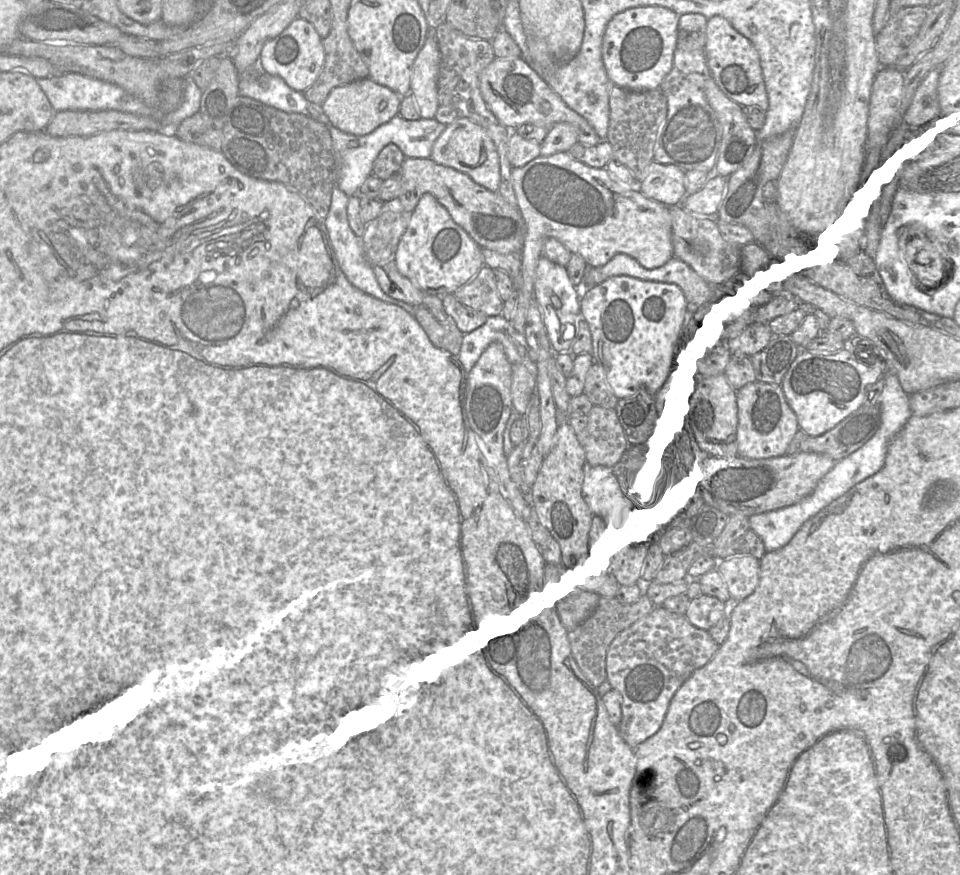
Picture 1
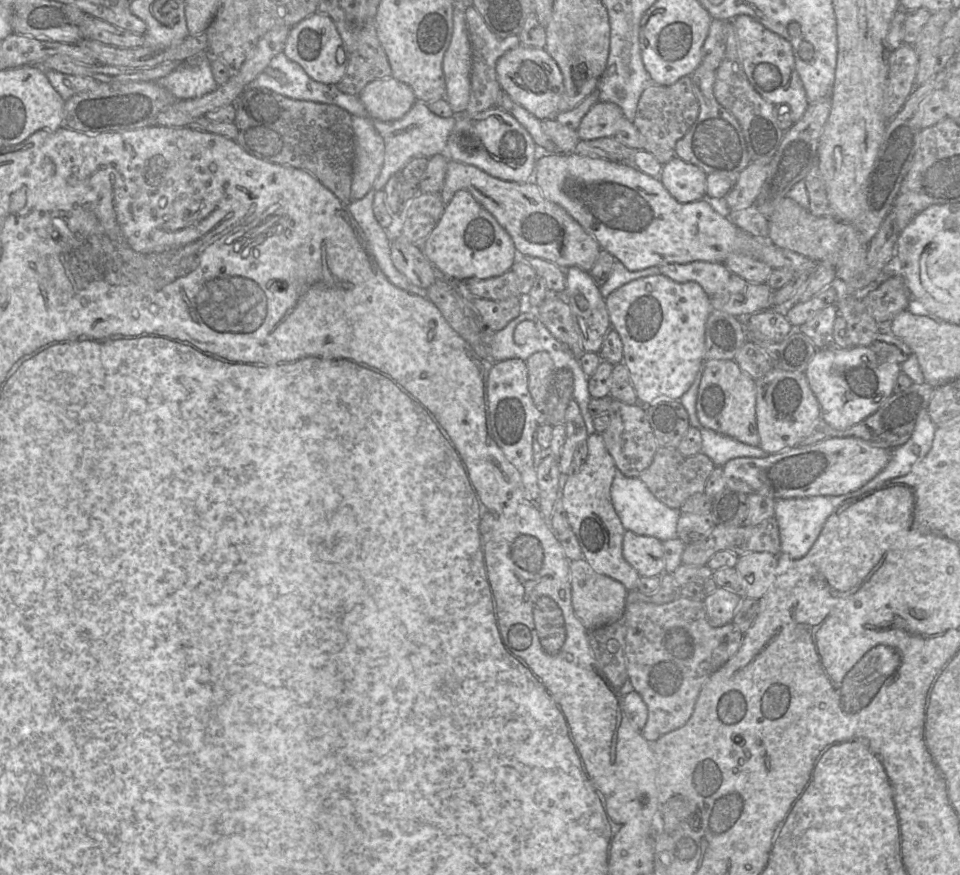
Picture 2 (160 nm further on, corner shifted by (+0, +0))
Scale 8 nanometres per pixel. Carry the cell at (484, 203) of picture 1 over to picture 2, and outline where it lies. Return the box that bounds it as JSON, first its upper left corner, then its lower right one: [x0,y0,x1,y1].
[440,161,602,272]

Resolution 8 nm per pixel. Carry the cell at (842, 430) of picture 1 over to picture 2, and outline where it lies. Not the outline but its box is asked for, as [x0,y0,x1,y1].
[796,384,934,449]

